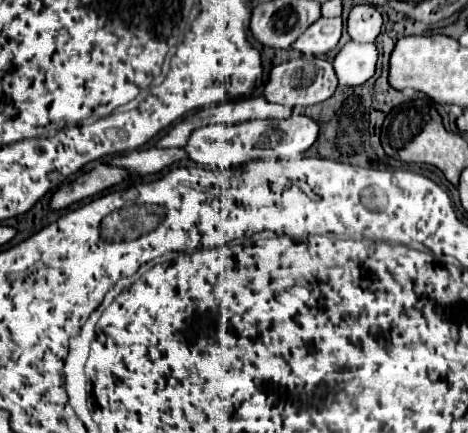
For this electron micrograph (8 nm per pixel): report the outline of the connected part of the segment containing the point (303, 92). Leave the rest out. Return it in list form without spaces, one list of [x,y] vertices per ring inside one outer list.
[[[307,55],[307,61],[305,57],[299,57],[273,67],[269,75],[269,83],[265,85],[263,97],[269,103],[281,103],[287,107],[307,107],[307,105],[323,103],[335,93],[335,89],[337,89],[337,77],[335,77],[333,65],[325,59]]]

